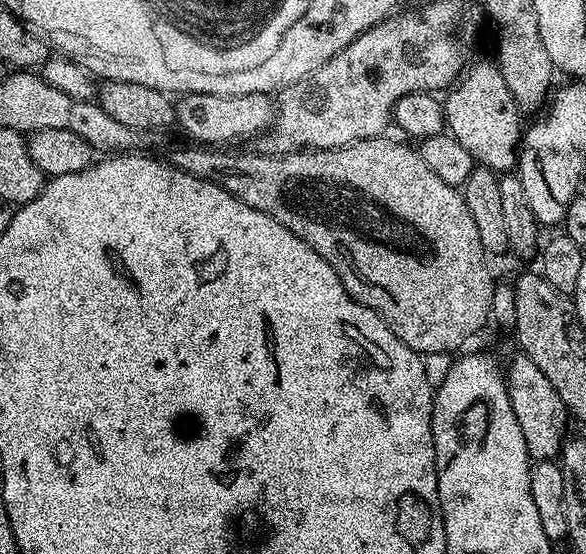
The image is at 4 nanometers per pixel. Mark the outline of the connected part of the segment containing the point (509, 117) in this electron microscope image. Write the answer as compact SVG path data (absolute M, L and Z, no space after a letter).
M487 60L481 61L480 64L472 63L446 96L442 101L446 131L455 136L457 142L465 146L465 150L469 150L476 165L489 168L496 174L510 173L516 167L521 147L521 124L519 128L521 109L519 103L513 98L513 94L509 94L509 86L505 86L505 78L501 78L498 63L491 61L490 64Z

